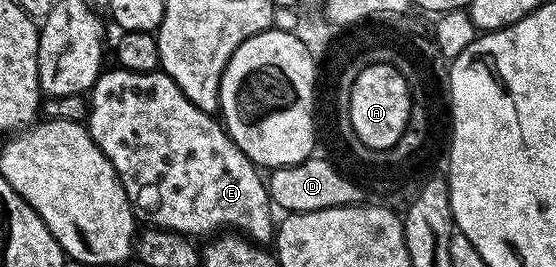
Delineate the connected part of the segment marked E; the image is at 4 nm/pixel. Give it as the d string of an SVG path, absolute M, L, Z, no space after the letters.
M113 66L110 72L108 69L98 76L87 93L87 101L87 127L91 138L115 166L134 213L141 215L142 212L153 219L150 221L156 227L190 238L209 238L222 230L232 230L262 246L274 239L275 208L258 165L239 150L222 121L214 113L199 110L165 72L136 72Z

